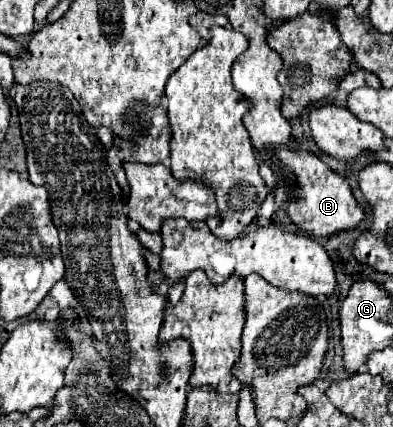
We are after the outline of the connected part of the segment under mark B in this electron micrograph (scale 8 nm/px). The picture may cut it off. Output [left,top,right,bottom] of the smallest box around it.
[274,148,366,238]

